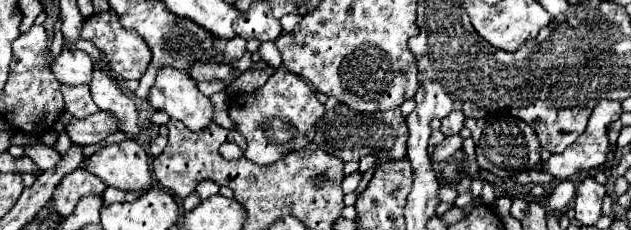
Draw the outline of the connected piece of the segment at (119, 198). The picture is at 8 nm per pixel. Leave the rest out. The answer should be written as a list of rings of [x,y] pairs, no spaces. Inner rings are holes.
[[[107,188],[107,190],[103,192],[103,200],[105,200],[105,204],[137,200],[139,196],[141,196],[141,192],[121,192],[121,190],[117,190],[117,188]]]

